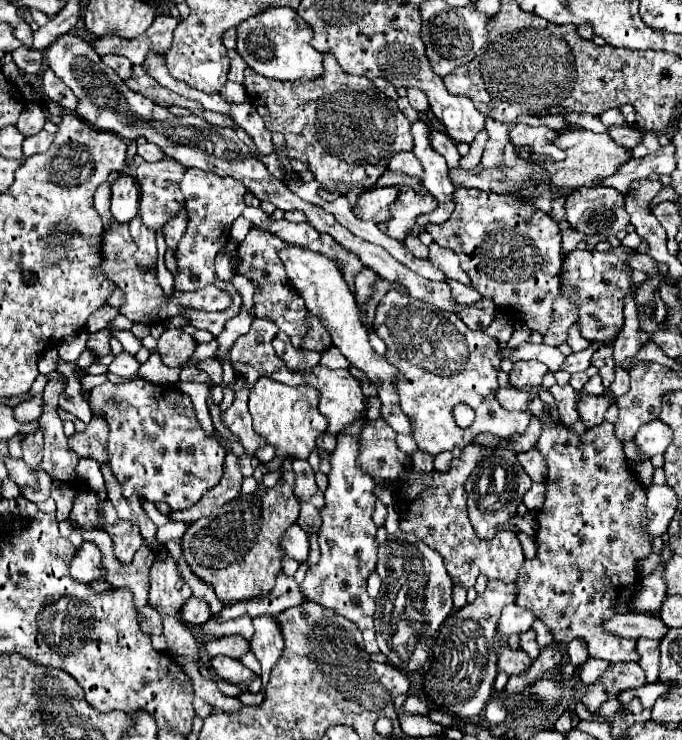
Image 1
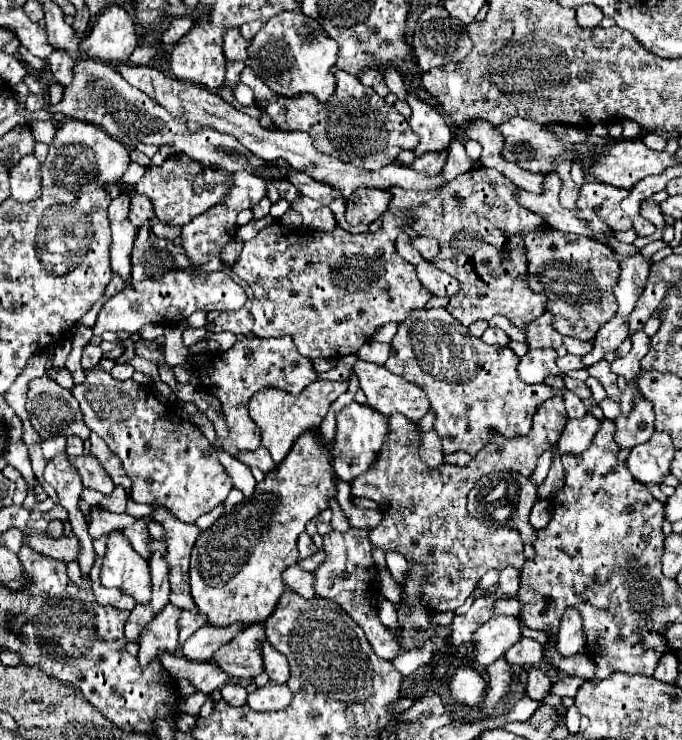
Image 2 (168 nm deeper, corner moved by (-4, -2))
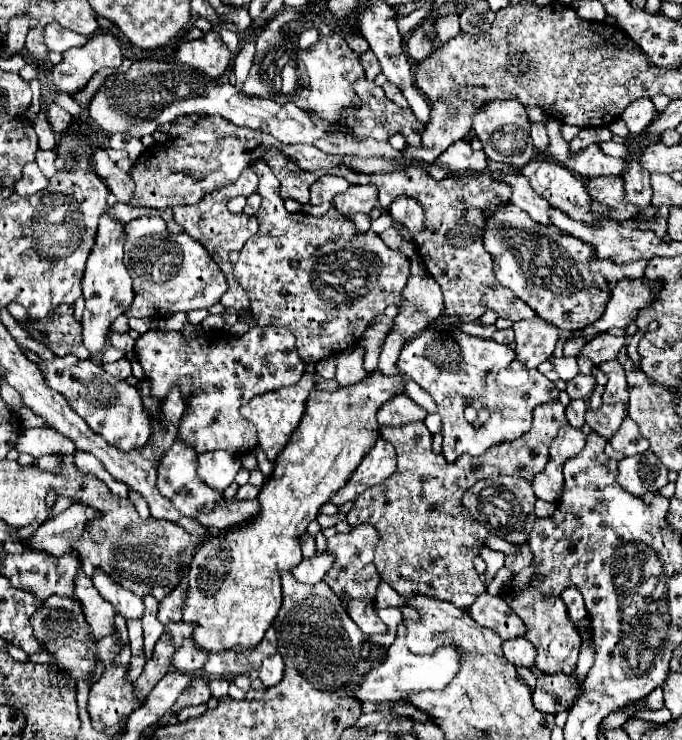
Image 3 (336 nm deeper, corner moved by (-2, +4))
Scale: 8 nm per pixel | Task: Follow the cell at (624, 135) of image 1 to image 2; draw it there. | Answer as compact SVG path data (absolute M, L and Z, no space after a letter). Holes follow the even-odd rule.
M654 132L644 134L644 136L642 136L642 142L644 142L650 150L664 150L664 146L666 146L666 138L660 138L660 136L654 134Z

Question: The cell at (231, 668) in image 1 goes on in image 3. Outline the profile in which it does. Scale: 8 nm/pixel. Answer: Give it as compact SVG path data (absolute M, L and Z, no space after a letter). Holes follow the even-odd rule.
M194 678L190 688L186 688L176 704L172 706L172 712L178 712L186 706L196 706L196 704L206 704L208 702L208 682L204 678Z

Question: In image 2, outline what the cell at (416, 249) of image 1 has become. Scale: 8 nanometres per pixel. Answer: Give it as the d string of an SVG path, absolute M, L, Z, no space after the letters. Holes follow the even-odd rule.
M400 234L400 238L396 238L396 252L406 260L410 262L412 266L420 264L422 258L420 258L420 252L412 246L412 238L408 234Z

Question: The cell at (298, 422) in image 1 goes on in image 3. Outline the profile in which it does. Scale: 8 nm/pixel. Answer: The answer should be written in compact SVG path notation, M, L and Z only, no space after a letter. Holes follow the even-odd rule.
M306 372L298 384L288 386L288 388L280 388L280 390L272 390L266 394L260 394L256 398L252 398L246 406L242 406L242 416L246 420L250 420L256 430L258 430L258 444L260 448L266 452L266 456L274 462L278 452L284 448L284 444L290 440L290 434L296 430L296 426L302 420L302 414L306 410L306 396L312 390L336 390L338 382L336 380L324 380L320 374L316 372Z

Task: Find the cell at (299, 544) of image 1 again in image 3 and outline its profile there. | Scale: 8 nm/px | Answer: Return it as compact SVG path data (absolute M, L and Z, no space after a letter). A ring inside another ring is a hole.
M306 532L306 534L302 536L302 540L300 540L300 546L302 546L302 554L304 554L304 558L310 558L310 556L316 554L316 540L314 540L312 534Z

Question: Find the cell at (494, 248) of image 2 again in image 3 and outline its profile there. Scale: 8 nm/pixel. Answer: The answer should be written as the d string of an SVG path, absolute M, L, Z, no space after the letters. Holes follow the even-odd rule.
M274 146L262 154L262 160L272 168L274 176L280 180L280 196L284 200L292 198L298 200L300 204L306 204L306 192L310 190L312 182L316 182L324 174L338 174L346 178L350 184L376 186L378 200L384 208L388 208L392 200L400 194L414 196L418 202L422 202L426 214L424 230L414 236L414 242L418 246L418 252L428 272L442 288L444 312L448 316L456 314L462 320L476 320L486 310L494 310L498 312L500 318L510 318L512 322L518 322L536 314L524 300L518 300L514 292L502 288L498 280L494 280L490 254L482 246L482 232L486 228L484 208L492 212L494 206L508 202L510 188L506 188L506 184L494 184L494 180L490 180L490 176L486 174L460 174L444 180L434 180L426 168L418 168L418 166L408 166L400 172L388 172L388 174L362 174L344 164L332 170L308 172L302 168L298 170L298 164L292 162L284 152L280 152Z

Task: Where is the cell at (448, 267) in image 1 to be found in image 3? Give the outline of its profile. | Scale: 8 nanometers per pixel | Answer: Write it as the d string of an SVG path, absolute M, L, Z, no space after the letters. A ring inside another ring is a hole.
M398 196L398 200L394 200L390 204L390 214L396 222L406 226L412 234L418 234L422 224L424 224L422 204L410 196Z

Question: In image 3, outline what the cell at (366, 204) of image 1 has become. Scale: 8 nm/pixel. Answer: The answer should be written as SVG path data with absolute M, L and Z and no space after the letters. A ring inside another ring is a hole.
M350 186L346 192L336 194L332 204L344 216L352 216L356 212L370 214L370 210L376 208L376 204L378 204L376 194L378 194L378 190L374 186Z

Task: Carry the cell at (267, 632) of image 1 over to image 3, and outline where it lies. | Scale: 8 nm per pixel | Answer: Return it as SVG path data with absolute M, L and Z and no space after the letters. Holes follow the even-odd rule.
M278 654L266 658L264 664L262 664L262 668L260 668L260 680L264 682L264 686L270 688L270 686L280 684L282 676L284 676L284 664L282 664L282 658L280 658Z

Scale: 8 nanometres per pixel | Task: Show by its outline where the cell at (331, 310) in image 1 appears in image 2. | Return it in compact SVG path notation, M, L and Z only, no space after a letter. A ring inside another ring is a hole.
M358 358L356 364L354 364L354 374L356 374L358 380L360 380L360 388L364 390L366 398L368 398L368 404L370 404L374 410L378 410L380 414L384 414L384 416L390 416L390 414L394 414L394 412L400 412L400 414L404 414L410 422L418 422L418 420L428 412L428 408L430 408L428 396L426 396L426 392L424 392L418 384L414 384L414 382L410 382L410 380L406 380L406 378L400 378L398 374L390 372L388 368L380 366L380 364L364 362L364 360Z

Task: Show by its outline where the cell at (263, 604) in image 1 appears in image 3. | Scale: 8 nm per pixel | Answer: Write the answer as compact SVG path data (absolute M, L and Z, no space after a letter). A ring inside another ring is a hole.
M324 550L316 554L314 558L302 560L296 568L292 568L292 574L302 584L318 584L326 576L332 564L334 564L334 556L328 550Z

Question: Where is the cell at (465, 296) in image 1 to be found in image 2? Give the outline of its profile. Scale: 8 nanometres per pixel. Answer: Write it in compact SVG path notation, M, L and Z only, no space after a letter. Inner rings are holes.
M420 262L420 266L416 266L418 270L418 278L420 282L434 294L434 296L454 296L460 290L460 284L456 278L452 278L450 274L438 270L434 264L430 262Z

